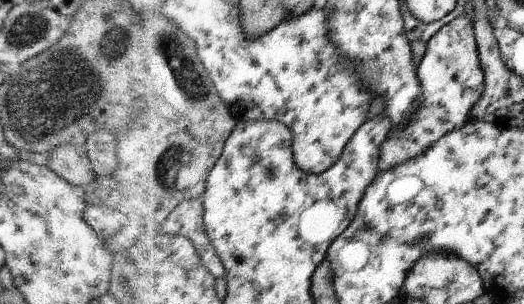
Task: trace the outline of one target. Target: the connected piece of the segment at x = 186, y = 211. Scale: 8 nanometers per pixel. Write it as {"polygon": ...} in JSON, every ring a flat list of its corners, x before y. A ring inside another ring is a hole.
{"polygon":[[203,197,186,200,170,214,170,219,162,225,162,233,175,233,189,237,206,258,206,265,214,269,216,277,227,277,227,269,210,239,205,224,205,203]]}

